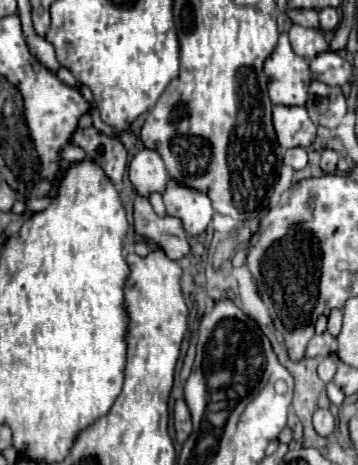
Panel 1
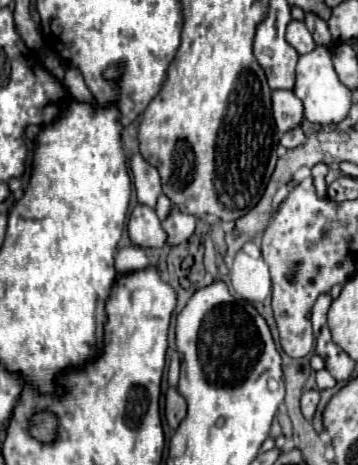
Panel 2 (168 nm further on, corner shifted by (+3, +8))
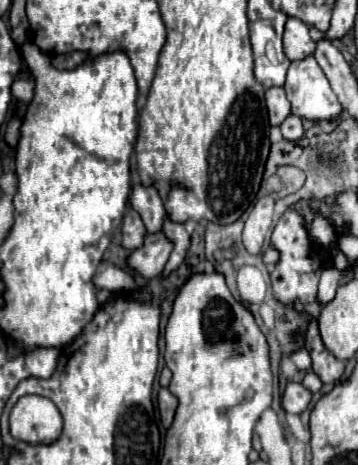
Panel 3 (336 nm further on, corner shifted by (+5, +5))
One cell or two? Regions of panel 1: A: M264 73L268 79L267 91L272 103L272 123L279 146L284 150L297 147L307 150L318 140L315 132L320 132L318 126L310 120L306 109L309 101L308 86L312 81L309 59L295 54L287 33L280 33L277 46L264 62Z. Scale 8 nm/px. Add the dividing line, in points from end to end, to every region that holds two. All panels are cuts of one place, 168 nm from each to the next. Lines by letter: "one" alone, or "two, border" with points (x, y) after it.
A: two, border (272, 105), (289, 105), (305, 107)

